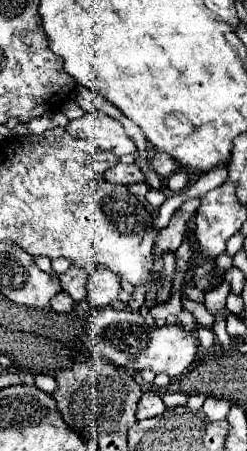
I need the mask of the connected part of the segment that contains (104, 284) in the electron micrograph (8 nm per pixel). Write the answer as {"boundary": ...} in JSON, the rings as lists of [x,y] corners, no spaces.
{"boundary":[[[99,268],[99,270],[95,270],[89,276],[87,290],[89,290],[91,304],[101,308],[101,306],[113,304],[119,298],[119,294],[121,294],[121,282],[109,270]]]}

